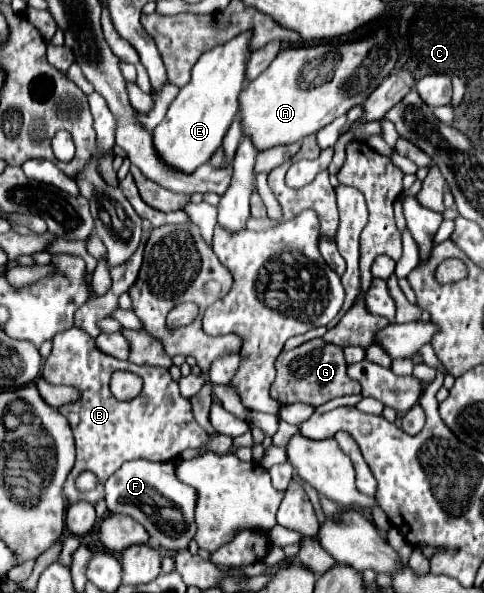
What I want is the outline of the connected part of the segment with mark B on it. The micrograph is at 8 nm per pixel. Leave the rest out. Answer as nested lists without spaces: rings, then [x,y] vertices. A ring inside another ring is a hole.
[[[73,326],[53,338],[53,350],[43,364],[41,376],[49,384],[71,384],[81,390],[81,400],[59,408],[59,412],[71,424],[77,446],[77,460],[63,488],[69,502],[87,500],[95,504],[99,498],[103,498],[103,484],[107,478],[127,460],[145,458],[167,462],[175,460],[187,448],[205,448],[209,440],[209,434],[195,422],[189,400],[179,394],[179,386],[171,378],[169,370],[163,370],[159,366],[135,366],[133,362],[111,358],[103,354],[95,346],[95,338],[91,338],[81,328]],[[117,370],[137,372],[143,378],[143,392],[137,398],[119,402],[111,394],[109,380]],[[81,472],[93,472],[97,476],[99,484],[95,490],[79,492],[75,488],[75,480]]]

